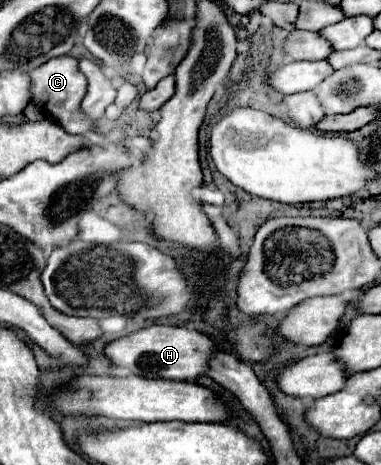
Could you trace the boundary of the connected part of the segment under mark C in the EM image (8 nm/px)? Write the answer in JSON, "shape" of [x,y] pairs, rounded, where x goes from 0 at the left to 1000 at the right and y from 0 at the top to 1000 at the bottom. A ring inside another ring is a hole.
{"shape":[[[157,120],[115,133],[115,142],[79,155],[79,198],[84,219],[110,237],[110,245],[136,245],[136,254],[178,284],[178,288],[231,288],[252,284],[252,262],[220,249],[210,219],[226,206],[228,170],[210,146],[205,129],[189,120]]]}

